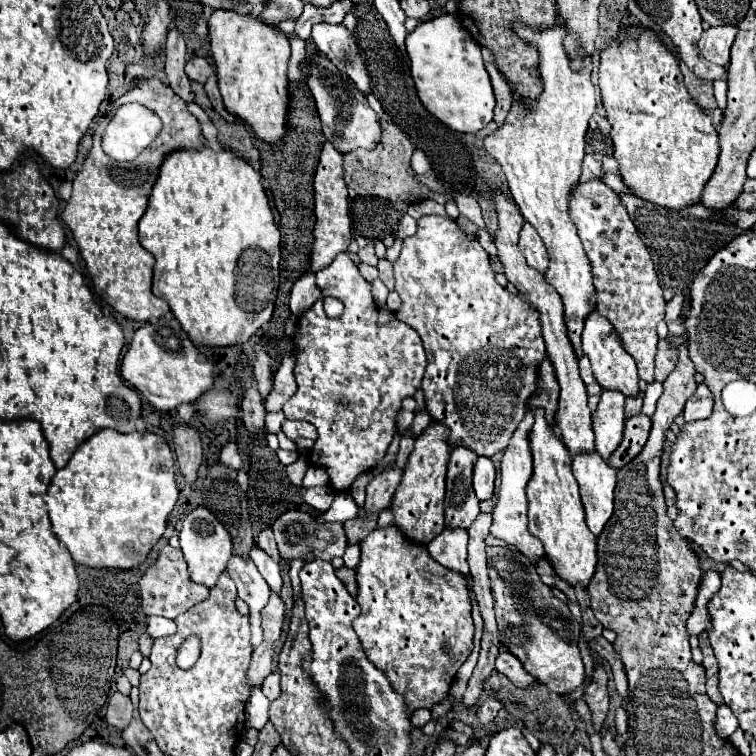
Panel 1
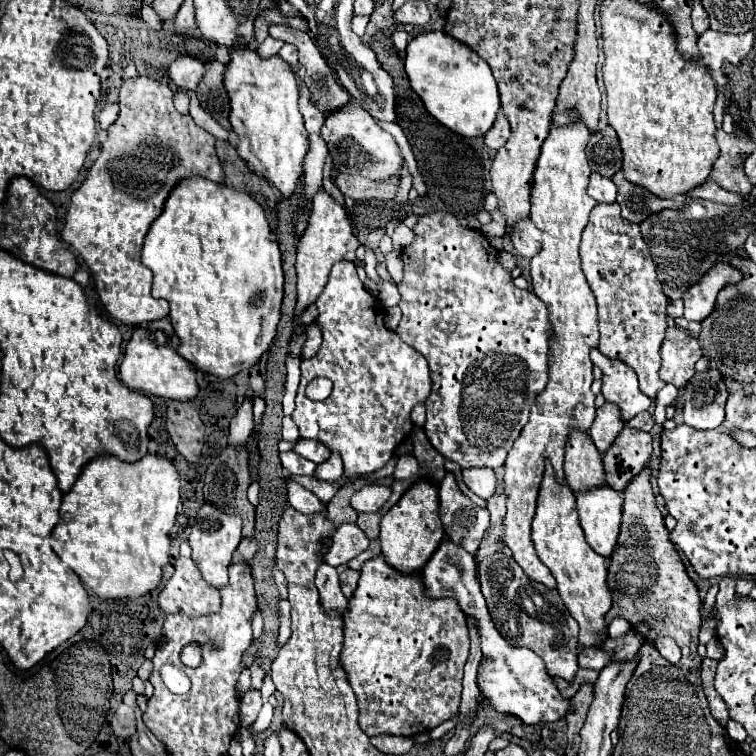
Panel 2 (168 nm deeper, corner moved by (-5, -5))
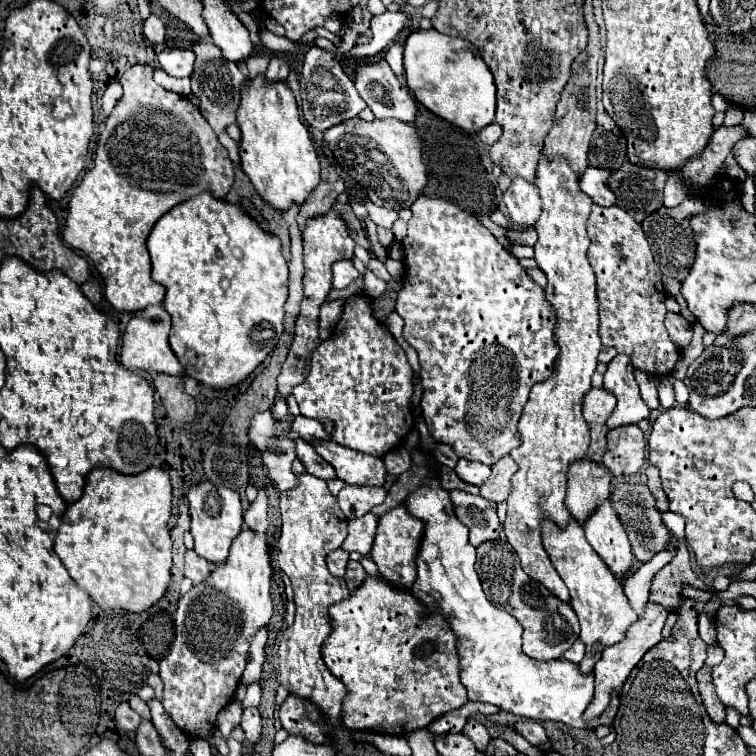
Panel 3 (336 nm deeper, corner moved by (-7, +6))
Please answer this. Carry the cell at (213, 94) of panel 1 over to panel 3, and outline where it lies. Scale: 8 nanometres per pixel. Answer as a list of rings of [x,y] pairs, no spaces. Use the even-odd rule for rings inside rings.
[[[197,42],[193,46],[193,52],[197,54],[195,70],[191,74],[193,94],[199,96],[201,112],[207,118],[207,122],[215,128],[219,141],[229,152],[229,158],[233,160],[233,164],[239,164],[238,143],[225,132],[225,126],[235,122],[235,110],[239,106],[239,92],[241,92],[243,82],[247,80],[247,66],[245,66],[245,62],[227,60],[213,42]]]

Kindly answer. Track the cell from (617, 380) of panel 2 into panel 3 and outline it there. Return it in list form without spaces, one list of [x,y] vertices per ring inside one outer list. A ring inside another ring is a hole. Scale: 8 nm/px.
[[[617,354],[609,364],[605,372],[605,382],[603,388],[607,388],[615,398],[617,406],[607,420],[607,428],[617,428],[625,424],[637,424],[643,418],[649,418],[651,410],[643,402],[639,394],[639,386],[633,374],[633,366],[629,356]]]

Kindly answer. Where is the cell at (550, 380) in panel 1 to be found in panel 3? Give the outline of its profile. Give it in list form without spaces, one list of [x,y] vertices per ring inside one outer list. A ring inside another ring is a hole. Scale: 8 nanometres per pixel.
[[[541,156],[537,168],[535,186],[541,194],[543,212],[535,224],[539,240],[535,242],[537,266],[547,276],[547,300],[557,312],[557,344],[561,348],[553,376],[535,384],[531,396],[523,408],[519,420],[519,448],[511,452],[519,470],[511,480],[511,492],[507,496],[507,520],[505,534],[509,544],[519,554],[523,570],[547,586],[563,602],[569,602],[569,590],[555,572],[543,544],[541,544],[541,520],[551,518],[559,526],[569,520],[569,510],[565,506],[565,482],[567,468],[573,460],[583,458],[589,448],[589,424],[581,414],[583,398],[591,390],[591,376],[597,368],[597,356],[601,352],[599,338],[599,300],[595,288],[595,276],[587,262],[589,236],[585,230],[587,216],[591,212],[593,200],[581,192],[579,174],[571,164],[557,156],[549,160]]]

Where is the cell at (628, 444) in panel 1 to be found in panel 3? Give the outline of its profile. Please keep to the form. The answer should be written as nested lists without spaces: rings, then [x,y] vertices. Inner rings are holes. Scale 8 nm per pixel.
[[[619,426],[607,432],[605,468],[615,476],[633,476],[645,464],[645,436],[639,426]]]

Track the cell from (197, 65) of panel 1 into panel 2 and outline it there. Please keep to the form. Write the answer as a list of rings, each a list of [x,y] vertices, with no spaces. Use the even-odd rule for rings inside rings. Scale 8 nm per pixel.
[[[179,57],[169,65],[169,77],[179,89],[197,89],[201,77],[205,73],[205,67],[201,61],[193,57]]]

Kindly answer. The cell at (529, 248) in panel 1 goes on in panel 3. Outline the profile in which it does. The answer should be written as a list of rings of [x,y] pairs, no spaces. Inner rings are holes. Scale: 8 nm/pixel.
[[[515,178],[511,188],[503,194],[511,222],[521,228],[531,228],[541,216],[541,198],[535,184]]]

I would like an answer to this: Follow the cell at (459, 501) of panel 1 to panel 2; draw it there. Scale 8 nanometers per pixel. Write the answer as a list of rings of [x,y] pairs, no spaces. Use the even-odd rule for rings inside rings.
[[[451,473],[445,475],[439,487],[439,515],[447,537],[477,555],[481,539],[489,527],[489,513],[467,499]]]

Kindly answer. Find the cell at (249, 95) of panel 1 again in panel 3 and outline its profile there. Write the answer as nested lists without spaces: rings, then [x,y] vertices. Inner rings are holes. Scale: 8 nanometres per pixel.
[[[265,74],[247,80],[237,108],[237,126],[241,130],[241,166],[261,198],[277,210],[287,210],[295,202],[303,204],[321,180],[321,166],[311,134],[301,122],[293,90],[283,80],[269,82]]]

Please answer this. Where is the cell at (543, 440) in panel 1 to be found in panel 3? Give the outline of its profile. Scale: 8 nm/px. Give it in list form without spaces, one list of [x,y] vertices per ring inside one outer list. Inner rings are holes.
[[[543,518],[541,540],[543,540],[543,546],[545,546],[545,550],[551,558],[557,574],[561,576],[561,580],[569,588],[571,608],[575,610],[575,614],[579,618],[579,624],[581,624],[579,640],[587,646],[587,654],[577,666],[583,674],[589,674],[589,672],[593,672],[593,666],[599,660],[601,650],[605,646],[617,644],[625,638],[625,632],[637,620],[637,614],[627,604],[621,582],[613,576],[613,572],[609,572],[607,564],[591,548],[587,538],[583,536],[581,524],[575,518],[571,518],[565,528],[557,526],[549,518]]]

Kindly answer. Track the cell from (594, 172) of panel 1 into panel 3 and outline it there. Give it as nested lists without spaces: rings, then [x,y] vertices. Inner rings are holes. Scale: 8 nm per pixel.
[[[589,166],[583,176],[581,176],[581,190],[593,198],[595,204],[599,206],[613,206],[615,204],[615,194],[609,190],[609,180],[611,172],[603,170],[603,168],[595,168]]]

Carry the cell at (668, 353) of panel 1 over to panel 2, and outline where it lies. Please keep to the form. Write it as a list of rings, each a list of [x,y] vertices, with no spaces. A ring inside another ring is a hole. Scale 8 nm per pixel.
[[[667,327],[661,345],[661,379],[673,383],[677,389],[685,387],[685,383],[695,375],[695,363],[701,355],[701,345],[695,337],[679,327]]]

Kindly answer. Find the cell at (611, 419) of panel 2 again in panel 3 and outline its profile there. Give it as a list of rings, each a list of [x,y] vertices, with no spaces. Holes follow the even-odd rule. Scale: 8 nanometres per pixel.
[[[593,388],[583,398],[583,416],[589,424],[603,424],[605,426],[613,408],[615,408],[615,396],[603,388]]]

